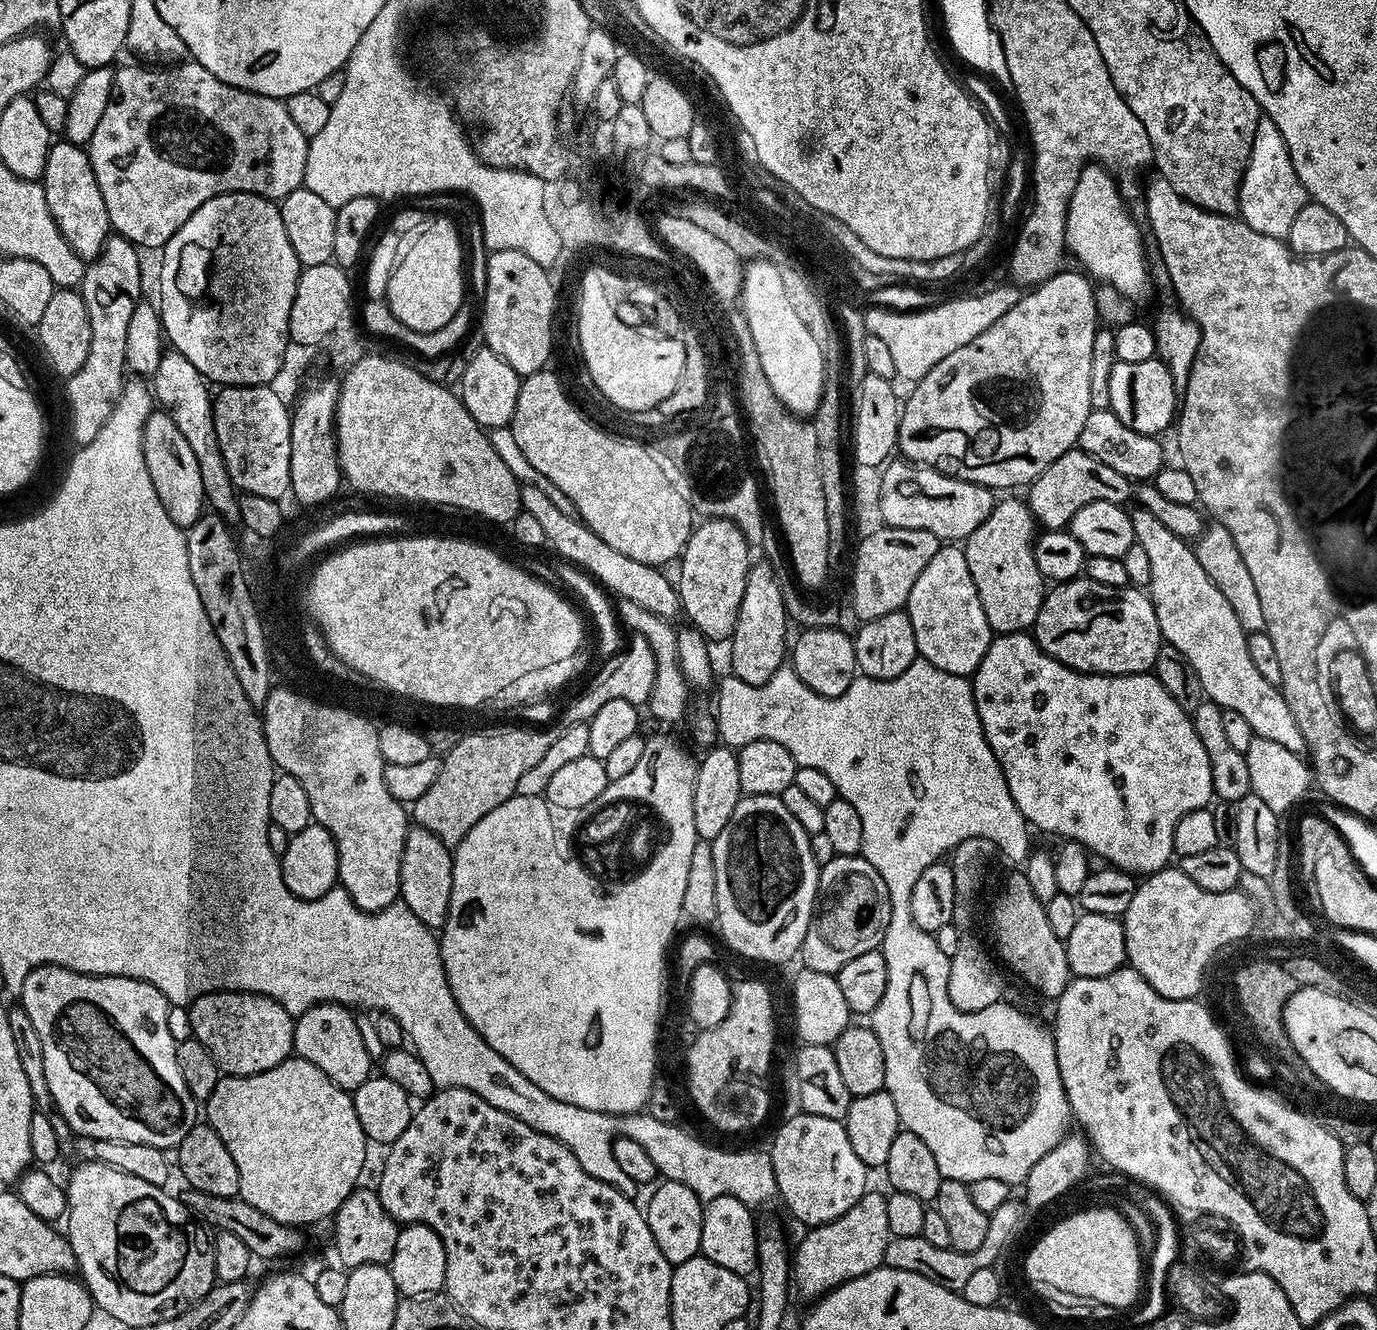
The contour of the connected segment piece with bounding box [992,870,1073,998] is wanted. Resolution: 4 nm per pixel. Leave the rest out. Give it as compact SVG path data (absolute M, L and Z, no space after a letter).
M1016 870L1005 882L992 908L992 936L996 939L995 955L1005 965L1008 963L1030 987L1037 988L1042 995L1055 998L1066 990L1073 974L1070 962L1066 962L1064 941L1054 934L1050 921L1046 919L1044 905L1034 898L1034 890L1030 890L1030 882L1026 882L1023 871Z

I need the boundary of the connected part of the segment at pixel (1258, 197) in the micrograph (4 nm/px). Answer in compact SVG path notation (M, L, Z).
M1261 115L1258 130L1254 134L1254 142L1250 150L1248 165L1240 183L1239 219L1243 220L1250 230L1258 230L1258 234L1266 234L1266 238L1287 241L1290 226L1298 210L1309 203L1308 191L1302 186L1298 174L1292 165L1286 142L1274 126L1274 122Z

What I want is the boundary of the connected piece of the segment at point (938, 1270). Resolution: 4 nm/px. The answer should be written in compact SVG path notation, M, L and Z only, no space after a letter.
M1009 1198L1002 1202L1002 1206L990 1215L990 1223L986 1230L986 1238L978 1250L959 1252L953 1248L934 1246L926 1242L924 1236L911 1236L910 1238L891 1237L884 1251L884 1264L894 1270L910 1270L910 1274L922 1274L922 1278L930 1278L930 1282L938 1282L938 1286L949 1288L951 1292L963 1293L967 1280L977 1270L986 1270L993 1267L996 1259L1004 1252L1004 1247L1012 1240L1016 1227L1024 1220L1026 1204L1023 1199Z

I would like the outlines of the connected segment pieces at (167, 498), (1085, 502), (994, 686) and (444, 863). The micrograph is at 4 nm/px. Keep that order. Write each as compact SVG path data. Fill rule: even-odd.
M153 410L146 418L146 426L142 430L142 454L146 458L146 470L150 470L150 482L154 482L154 491L158 493L158 502L166 506L166 514L179 528L190 529L200 516L205 515L206 501L202 490L202 474L198 470L198 458L194 458L194 450L186 443L186 438L178 431L174 418L163 410Z
M1073 450L1062 454L1062 458L1054 458L1042 474L1032 481L1027 489L1026 503L1036 519L1037 525L1044 530L1064 530L1071 525L1074 514L1082 510L1082 506L1090 506L1090 502L1114 502L1121 506L1127 505L1132 496L1133 481L1118 474L1090 453Z
M1001 632L993 635L978 670L972 673L970 679L986 742L990 742L990 750L994 750L994 758L998 758L1002 766L1002 774L1010 786L1010 798L1014 798L1018 810L1033 829L1041 828L1064 840L1078 842L1093 857L1101 856L1104 859L1101 861L1124 872L1151 874L1169 867L1171 860L1168 859L1173 859L1174 856L1172 843L1178 822L1182 822L1186 814L1208 808L1213 803L1214 793L1210 778L1210 758L1206 758L1206 750L1198 739L1198 730L1194 730L1191 715L1184 712L1182 706L1178 706L1178 702L1170 698L1170 694L1166 694L1162 682L1158 682L1155 675L1100 676L1097 672L1079 672L1042 651L1028 632Z
M409 827L406 846L402 846L400 900L424 925L433 930L443 929L450 906L452 889L452 852L430 830Z

